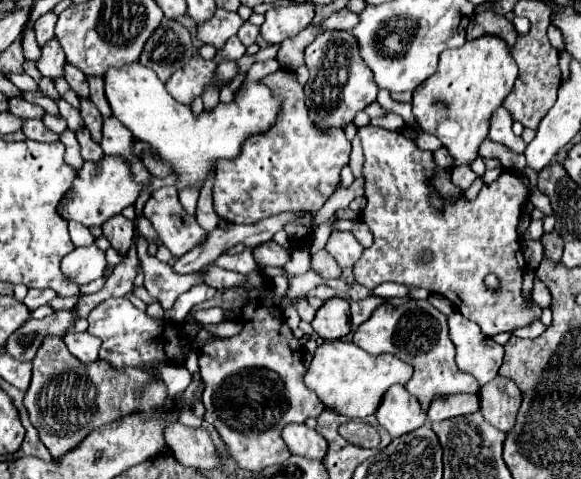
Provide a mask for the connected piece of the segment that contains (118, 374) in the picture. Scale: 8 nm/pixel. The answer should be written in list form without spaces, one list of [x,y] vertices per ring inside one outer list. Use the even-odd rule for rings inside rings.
[[[46,335],[40,345],[40,353],[32,361],[34,375],[24,397],[24,405],[30,413],[32,425],[38,429],[42,443],[50,449],[54,459],[60,459],[64,451],[74,449],[80,439],[90,431],[112,423],[132,411],[148,411],[158,407],[166,399],[166,385],[152,381],[144,371],[138,369],[114,369],[104,361],[80,363],[68,355],[62,337]],[[146,385],[144,397],[136,401],[136,387]]]

